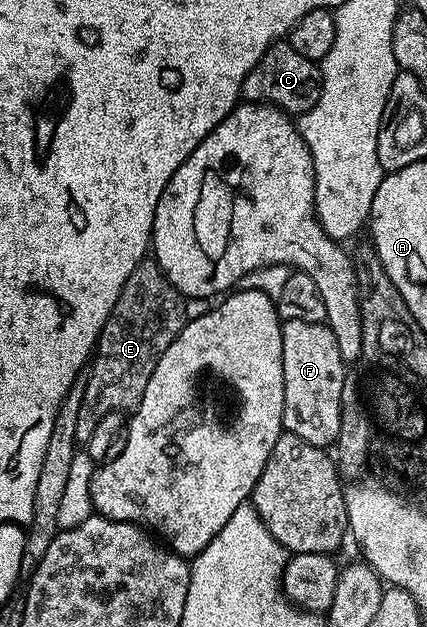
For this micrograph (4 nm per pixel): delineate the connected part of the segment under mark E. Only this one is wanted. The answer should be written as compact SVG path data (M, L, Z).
M146 258L135 266L135 270L131 270L131 278L127 278L119 294L119 302L115 302L103 326L101 337L97 339L95 355L88 369L89 376L87 372L84 377L83 406L79 406L79 422L75 429L75 438L79 442L88 442L91 434L95 434L95 426L99 426L99 422L103 422L107 414L112 412L125 414L136 409L138 402L143 398L143 390L147 390L147 384L151 382L151 374L155 374L159 358L163 358L167 346L171 346L171 342L175 342L177 335L185 328L187 315L185 316L184 303L186 304L186 301L181 293L163 274L156 259Z

